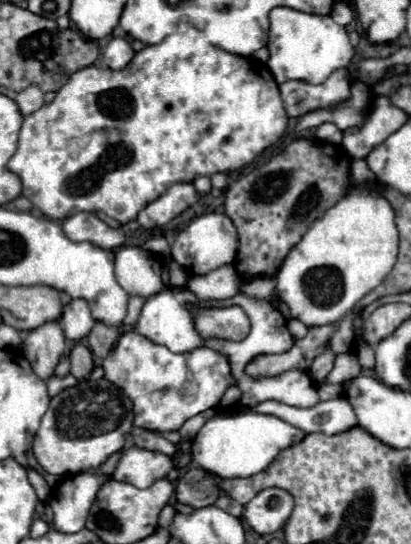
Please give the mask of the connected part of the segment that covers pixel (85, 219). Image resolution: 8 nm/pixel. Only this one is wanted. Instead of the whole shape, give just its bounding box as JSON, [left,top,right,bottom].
[62,213,124,249]

